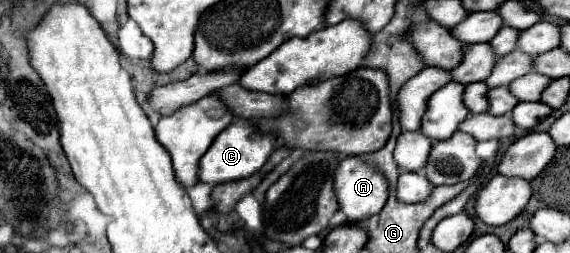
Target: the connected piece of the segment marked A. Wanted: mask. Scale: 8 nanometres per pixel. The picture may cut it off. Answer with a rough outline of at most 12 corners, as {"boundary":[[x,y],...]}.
{"boundary":[[354,155],[340,161],[334,191],[350,223],[380,213],[388,183]]}

